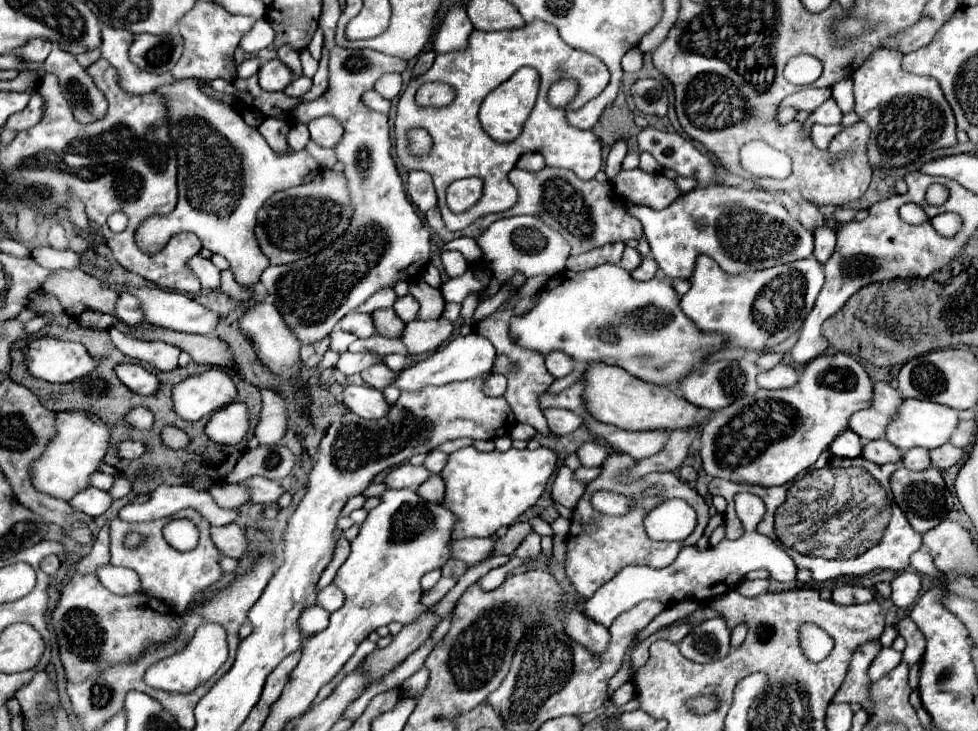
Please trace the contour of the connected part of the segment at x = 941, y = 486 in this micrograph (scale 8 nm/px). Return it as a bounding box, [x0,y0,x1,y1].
[890,466,954,534]

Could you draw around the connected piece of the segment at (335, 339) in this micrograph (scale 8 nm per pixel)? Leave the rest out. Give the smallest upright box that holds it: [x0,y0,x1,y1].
[330,330,358,352]

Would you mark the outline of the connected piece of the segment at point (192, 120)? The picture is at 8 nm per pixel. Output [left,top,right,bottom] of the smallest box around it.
[135,78,320,288]

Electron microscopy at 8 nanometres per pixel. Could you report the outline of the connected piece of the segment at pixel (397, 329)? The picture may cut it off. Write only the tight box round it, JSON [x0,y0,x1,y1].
[372,308,406,338]

